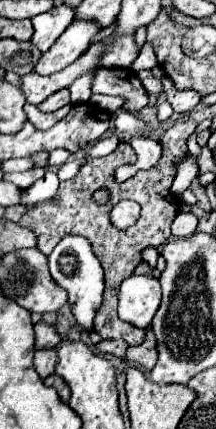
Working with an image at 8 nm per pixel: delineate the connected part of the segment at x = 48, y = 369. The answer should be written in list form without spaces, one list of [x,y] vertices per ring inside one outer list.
[[[37,350],[35,352],[35,370],[41,378],[47,378],[55,372],[57,366],[57,352],[55,350]]]

